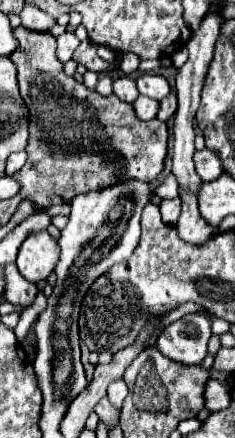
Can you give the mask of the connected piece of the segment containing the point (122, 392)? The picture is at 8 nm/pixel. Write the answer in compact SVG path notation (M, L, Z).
M119 378L117 382L111 382L111 386L107 388L107 398L109 398L110 402L113 402L117 408L121 408L121 404L123 404L126 396L127 384L125 384L123 378Z

